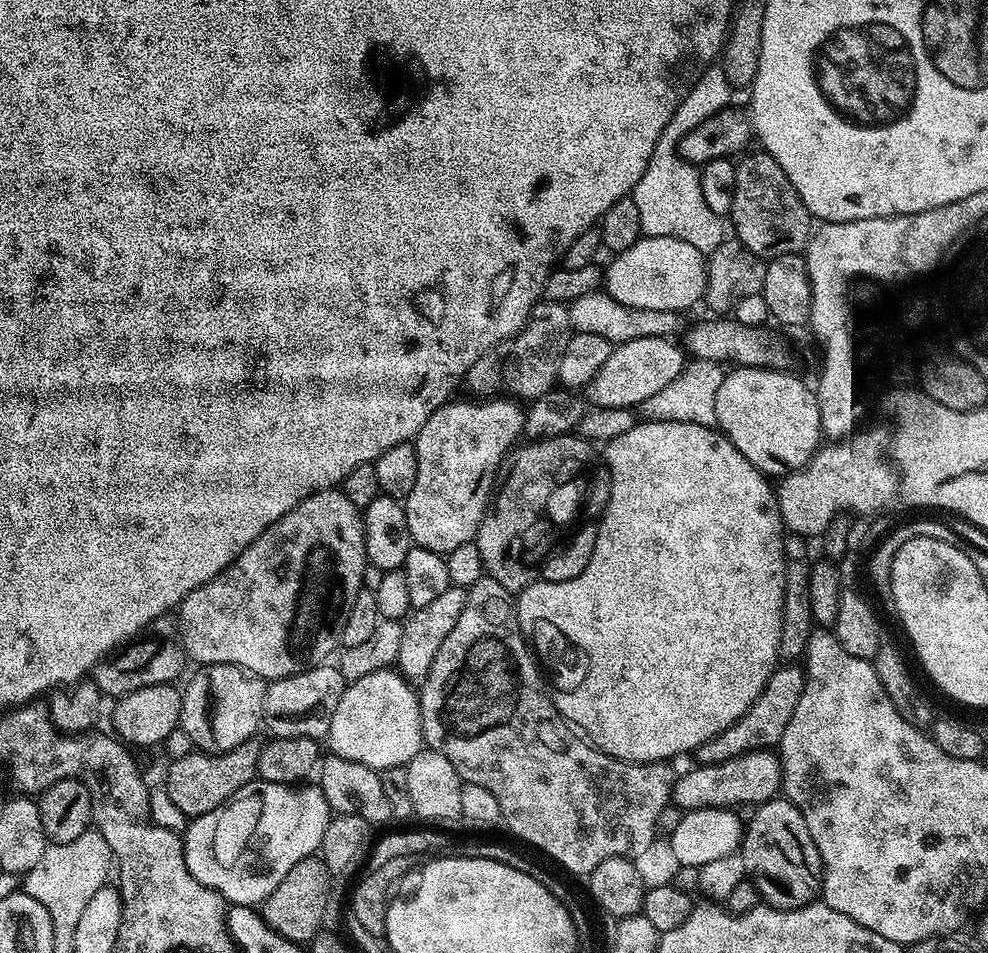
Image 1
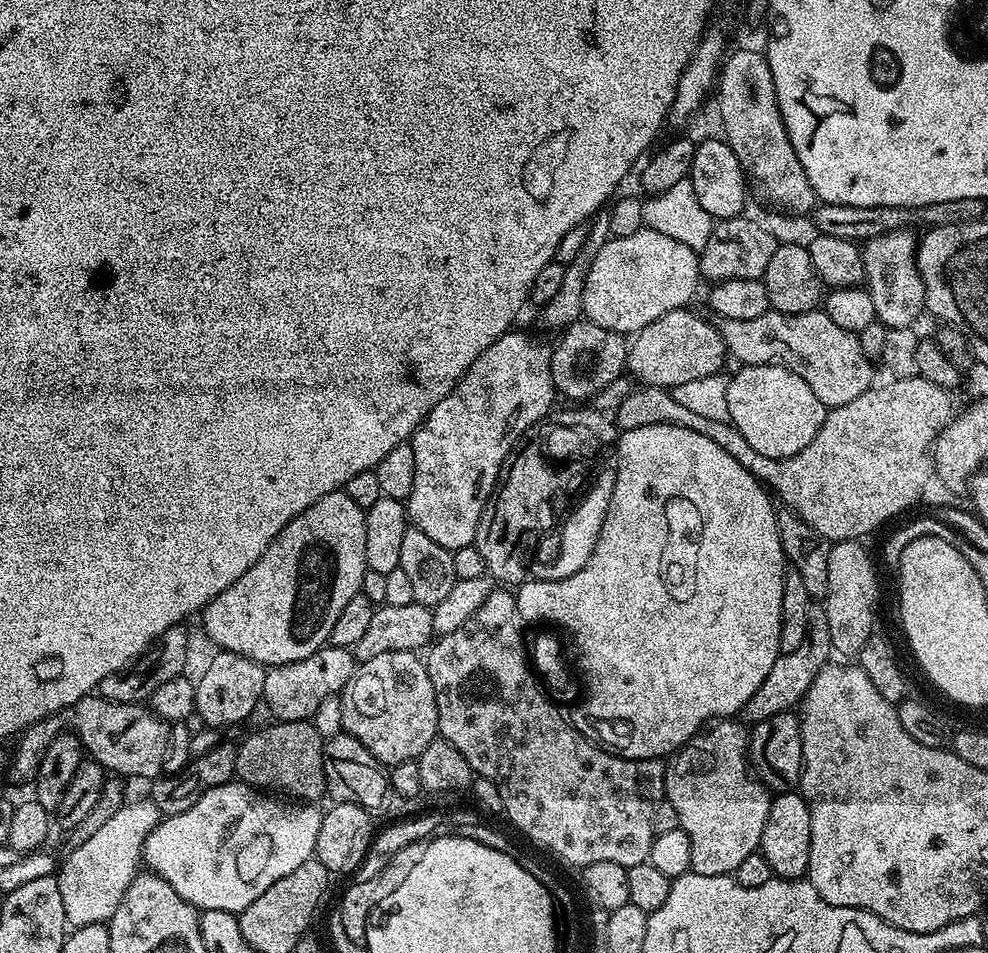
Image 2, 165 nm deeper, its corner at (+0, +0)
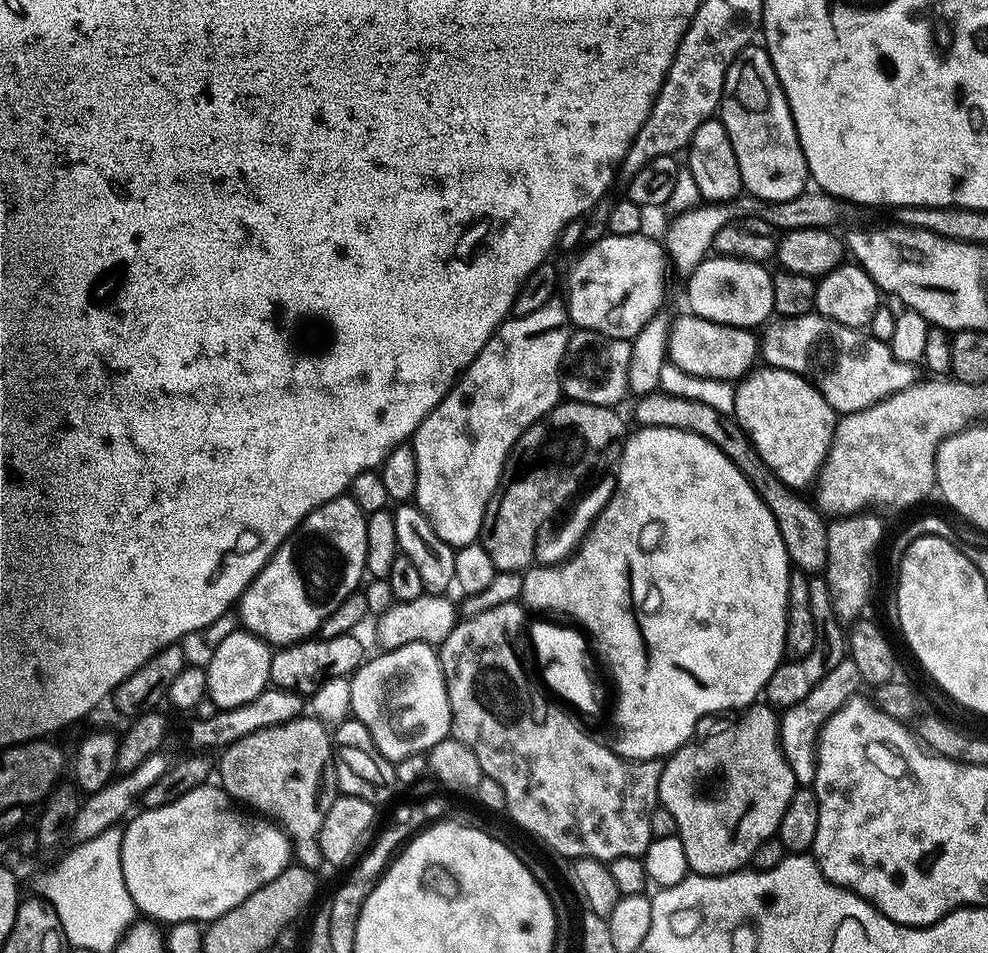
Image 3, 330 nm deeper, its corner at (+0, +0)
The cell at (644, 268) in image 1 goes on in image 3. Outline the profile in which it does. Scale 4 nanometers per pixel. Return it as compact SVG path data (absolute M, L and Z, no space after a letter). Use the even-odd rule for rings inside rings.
M604 234L597 244L592 244L588 249L585 247L579 253L580 257L572 264L572 269L568 272L568 300L566 299L566 307L568 310L568 319L577 329L585 328L591 332L598 334L606 334L610 338L622 338L623 340L631 341L632 337L638 334L638 330L642 330L642 326L646 326L646 322L650 322L650 318L661 311L664 300L664 264L666 268L666 253L659 239L651 240L645 234L637 234L634 236L614 236Z

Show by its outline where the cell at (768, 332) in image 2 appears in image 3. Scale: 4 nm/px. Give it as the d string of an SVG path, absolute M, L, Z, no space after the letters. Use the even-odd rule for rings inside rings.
M816 310L804 316L785 316L775 322L763 329L764 336L762 332L763 363L809 380L837 414L866 410L917 383L917 365L898 362L887 343L867 331L843 325Z

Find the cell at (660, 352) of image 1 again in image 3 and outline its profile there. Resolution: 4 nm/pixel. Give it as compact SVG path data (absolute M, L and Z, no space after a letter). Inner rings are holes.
M691 314L677 315L672 324L672 333L668 336L669 361L686 370L686 374L694 374L698 378L739 381L753 371L757 363L755 360L758 360L761 352L761 341L753 329L710 322Z

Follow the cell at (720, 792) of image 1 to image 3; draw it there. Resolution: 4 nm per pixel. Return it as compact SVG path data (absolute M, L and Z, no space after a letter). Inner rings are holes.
M845 658L842 662L838 662L838 666L834 666L834 670L830 670L830 674L820 679L818 686L814 686L814 690L810 690L810 694L806 694L802 702L783 709L780 716L780 745L786 762L790 762L790 770L794 770L797 785L815 785L816 744L820 740L822 726L826 726L829 718L851 696L857 695L861 691L860 688L862 688L862 681L858 674L858 666L854 666L850 658Z

